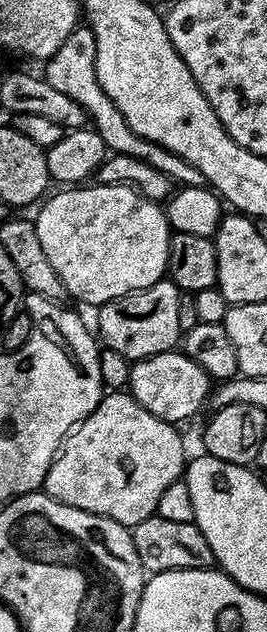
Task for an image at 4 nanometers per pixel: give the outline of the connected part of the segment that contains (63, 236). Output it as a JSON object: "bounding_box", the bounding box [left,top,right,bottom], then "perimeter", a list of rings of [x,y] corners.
{"bounding_box":[34,185,174,305],"perimeter":[[[72,185],[57,191],[60,191],[57,195],[49,194],[39,204],[40,212],[34,215],[34,222],[42,240],[42,250],[50,265],[54,265],[54,273],[62,277],[62,285],[66,285],[73,300],[93,305],[109,303],[165,278],[174,232],[168,225],[168,216],[161,204],[144,198],[140,192],[126,185]]]}

